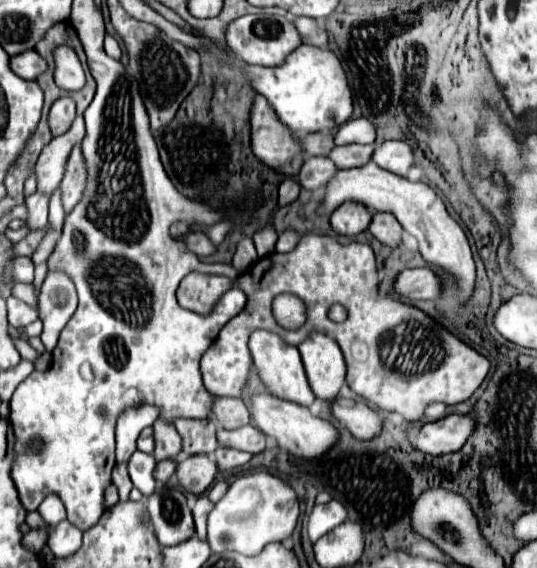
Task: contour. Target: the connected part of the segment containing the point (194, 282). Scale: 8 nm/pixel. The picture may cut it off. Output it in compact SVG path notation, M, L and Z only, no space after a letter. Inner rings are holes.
M191 273L181 281L177 299L181 307L197 313L209 313L213 303L231 287L233 283L223 275L203 275Z

